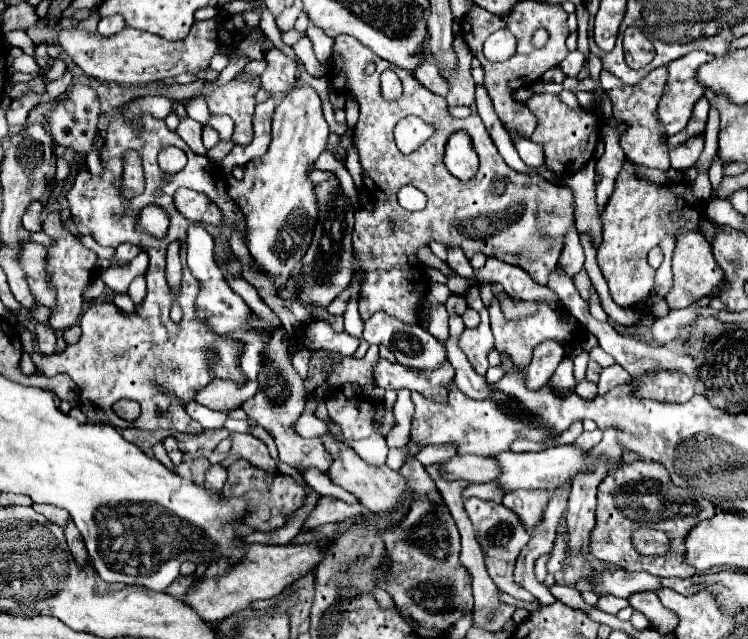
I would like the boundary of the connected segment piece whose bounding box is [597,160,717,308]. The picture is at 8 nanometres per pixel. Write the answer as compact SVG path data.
M629 160L623 164L615 182L615 192L603 212L603 242L597 252L601 272L617 306L629 308L651 296L655 270L647 264L647 254L651 248L659 246L665 234L671 232L677 236L693 232L705 224L707 240L713 240L717 228L703 218L703 204L691 194L685 194L685 188L689 188L689 184L653 184L641 180L635 172L635 164Z

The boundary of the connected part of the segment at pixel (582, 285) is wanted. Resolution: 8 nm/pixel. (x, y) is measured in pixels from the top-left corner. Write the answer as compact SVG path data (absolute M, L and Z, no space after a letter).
M581 270L581 272L575 276L575 286L579 288L581 296L583 296L585 300L589 300L589 286L591 286L591 280L589 280L589 276L587 276L585 270Z

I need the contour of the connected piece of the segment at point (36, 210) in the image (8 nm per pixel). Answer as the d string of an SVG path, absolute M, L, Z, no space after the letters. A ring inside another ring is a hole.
M35 202L31 204L31 208L23 214L23 226L29 232L41 232L41 212L43 212L43 204Z

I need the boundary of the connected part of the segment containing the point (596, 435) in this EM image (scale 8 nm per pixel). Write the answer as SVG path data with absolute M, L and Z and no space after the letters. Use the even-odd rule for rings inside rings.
M597 430L597 432L583 432L577 440L575 440L575 446L579 448L579 450L583 450L583 452L587 452L587 450L591 450L595 444L599 444L601 442L601 432Z

